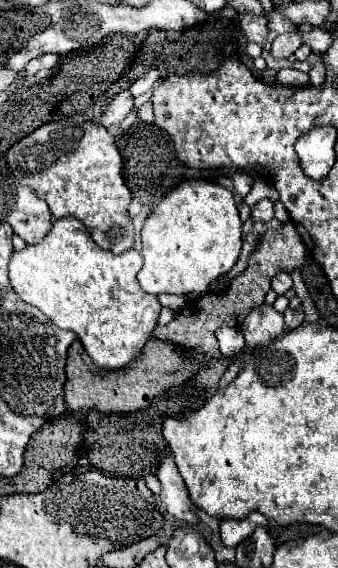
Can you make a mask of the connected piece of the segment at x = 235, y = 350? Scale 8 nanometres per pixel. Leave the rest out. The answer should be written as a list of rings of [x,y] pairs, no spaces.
[[[221,326],[219,330],[215,330],[215,338],[217,338],[217,344],[219,344],[219,352],[223,356],[231,356],[231,360],[237,360],[237,358],[243,356],[245,340],[243,340],[243,334],[237,328]]]

